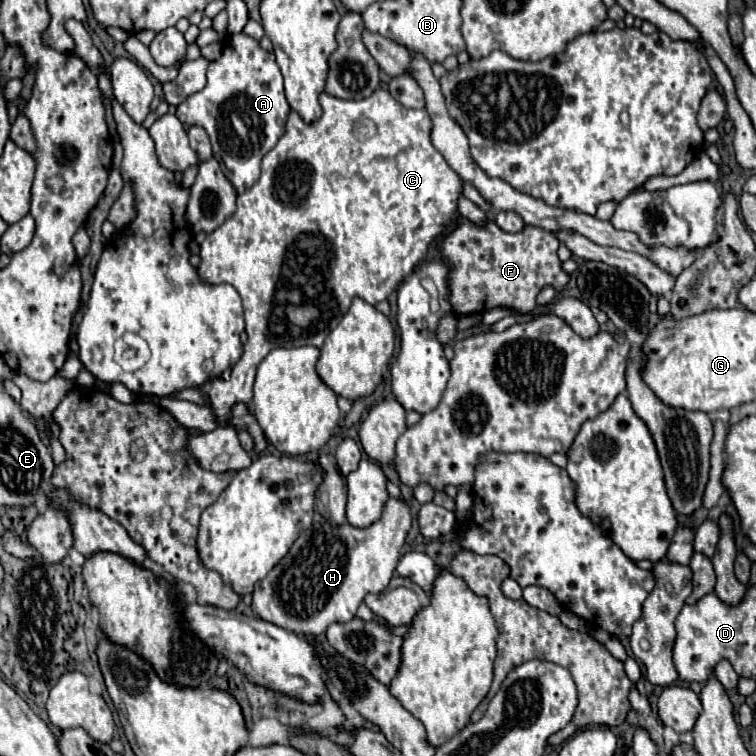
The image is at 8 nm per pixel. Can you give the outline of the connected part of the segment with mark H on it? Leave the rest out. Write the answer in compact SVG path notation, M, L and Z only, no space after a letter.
M390 498L388 504L384 506L382 518L370 524L368 528L356 528L350 526L348 522L338 526L324 522L318 528L302 530L296 542L292 544L292 548L288 550L288 554L272 568L272 572L266 578L256 582L252 592L252 606L250 606L252 612L266 622L272 622L276 626L288 628L290 632L306 634L306 636L318 636L326 632L326 628L334 622L352 620L366 594L382 592L388 586L394 568L400 560L410 524L412 524L412 516L406 502Z

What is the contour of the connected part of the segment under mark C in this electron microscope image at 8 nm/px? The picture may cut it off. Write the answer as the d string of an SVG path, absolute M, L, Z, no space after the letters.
M376 90L362 100L340 100L322 92L320 106L322 116L310 124L290 110L282 138L262 160L260 180L238 196L234 216L200 244L200 278L208 284L234 286L246 314L248 342L230 380L212 378L202 386L222 426L226 426L232 404L250 404L256 368L272 348L320 348L356 294L372 306L386 300L426 256L432 242L446 234L458 214L462 180L432 146L432 120L426 110L404 108L386 90Z

